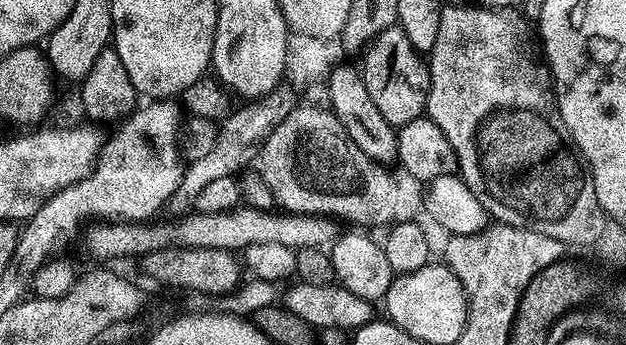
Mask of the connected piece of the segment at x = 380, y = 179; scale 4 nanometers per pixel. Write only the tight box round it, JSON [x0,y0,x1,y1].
[255,105,397,228]

